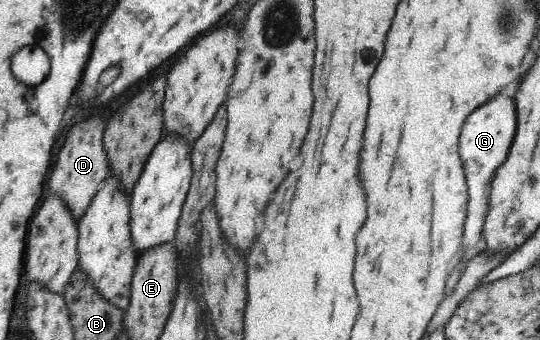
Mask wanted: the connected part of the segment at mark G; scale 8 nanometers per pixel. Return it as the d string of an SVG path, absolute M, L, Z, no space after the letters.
M495 95L481 107L477 107L463 123L461 135L459 135L459 157L463 163L463 173L465 173L465 183L467 183L468 202L467 217L465 217L465 231L461 237L461 249L459 249L459 261L449 272L447 285L445 285L445 295L454 290L455 284L462 274L464 265L477 253L477 241L481 239L483 222L488 210L488 195L490 192L490 181L495 169L507 157L508 149L514 138L517 120L514 106L514 98L507 95Z

